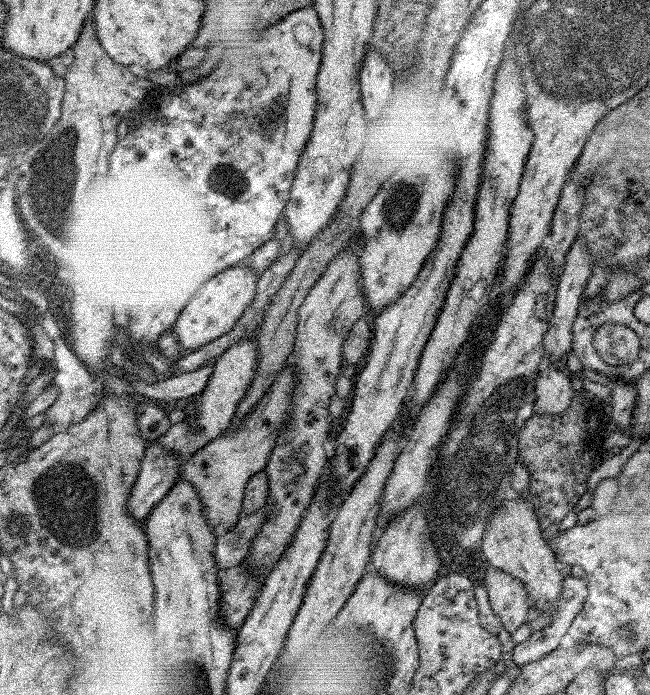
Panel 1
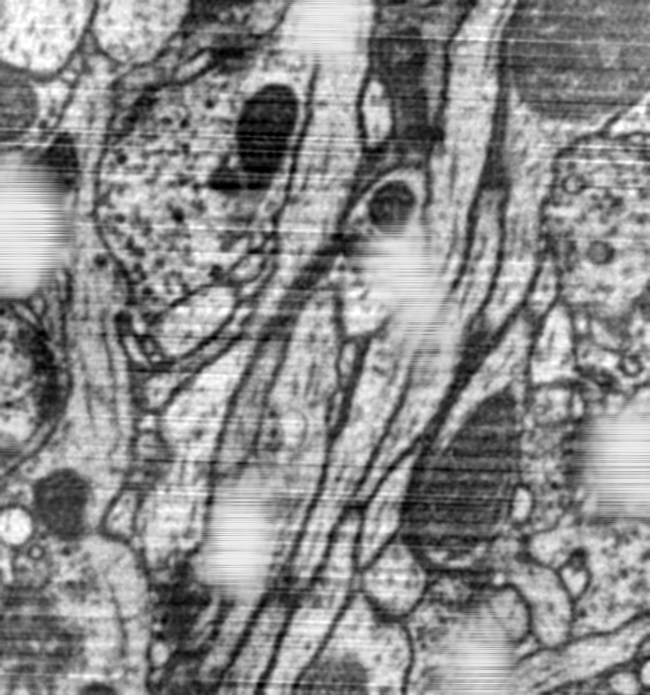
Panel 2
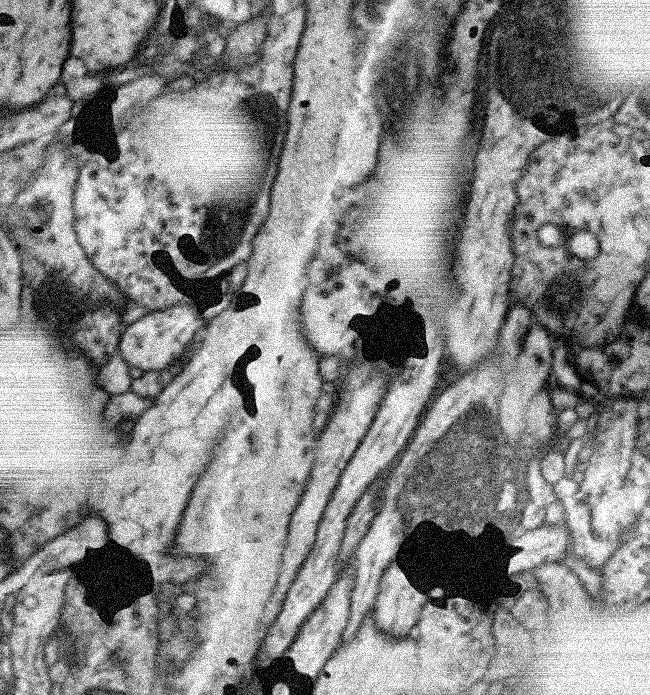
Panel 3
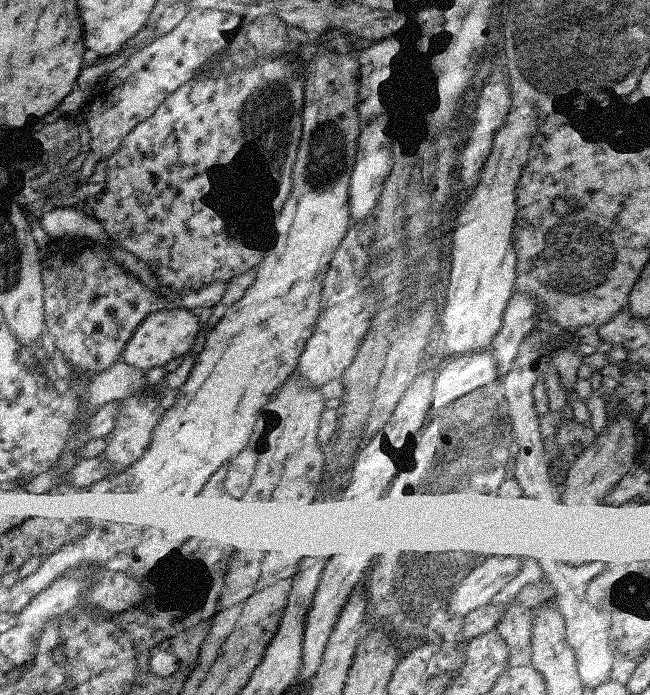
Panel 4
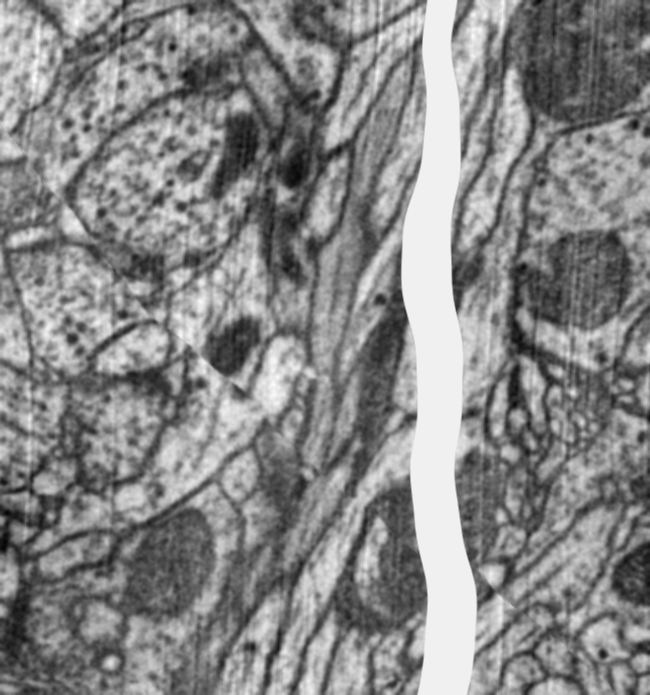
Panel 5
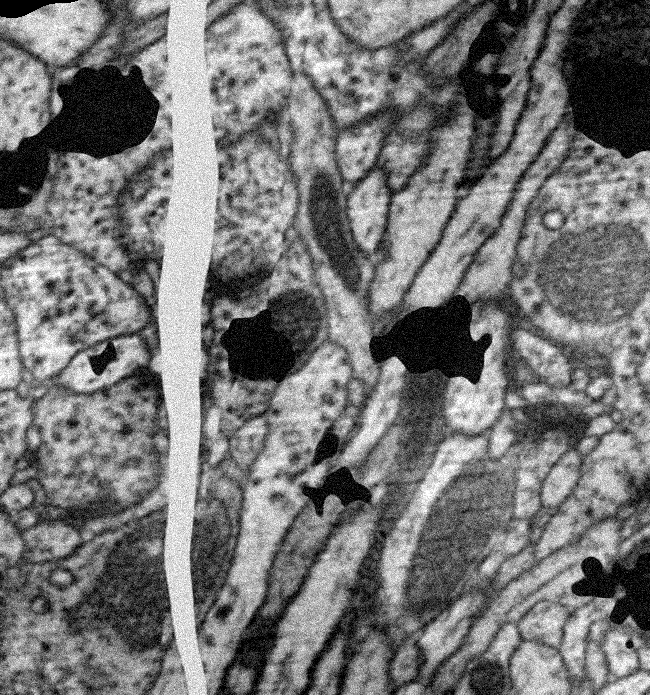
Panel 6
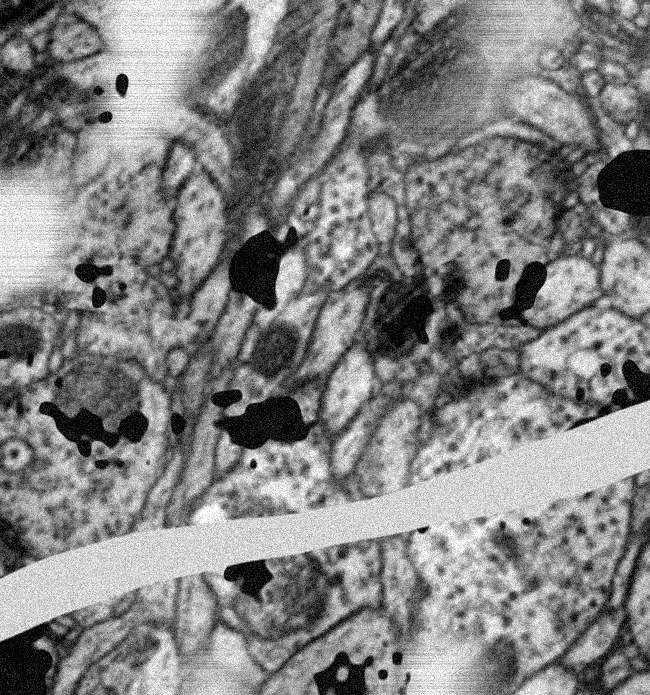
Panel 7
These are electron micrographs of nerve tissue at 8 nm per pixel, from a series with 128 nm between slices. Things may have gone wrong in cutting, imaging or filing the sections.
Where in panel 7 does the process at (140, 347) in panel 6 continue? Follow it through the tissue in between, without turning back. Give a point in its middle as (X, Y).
(548, 297)

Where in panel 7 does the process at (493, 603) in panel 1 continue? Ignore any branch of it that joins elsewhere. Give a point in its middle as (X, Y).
(70, 38)

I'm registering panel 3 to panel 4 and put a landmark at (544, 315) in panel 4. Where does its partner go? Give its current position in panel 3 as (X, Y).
(530, 352)

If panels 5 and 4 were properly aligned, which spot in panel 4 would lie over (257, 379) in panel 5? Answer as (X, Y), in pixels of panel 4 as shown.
(283, 393)

